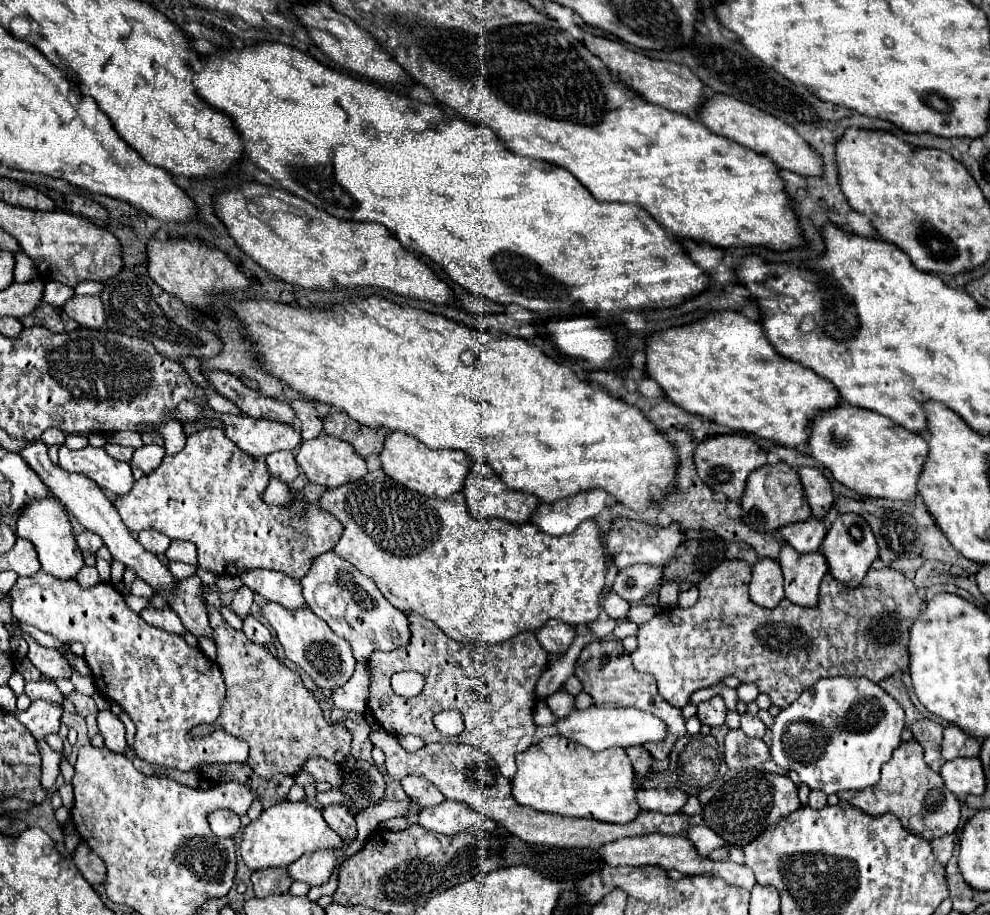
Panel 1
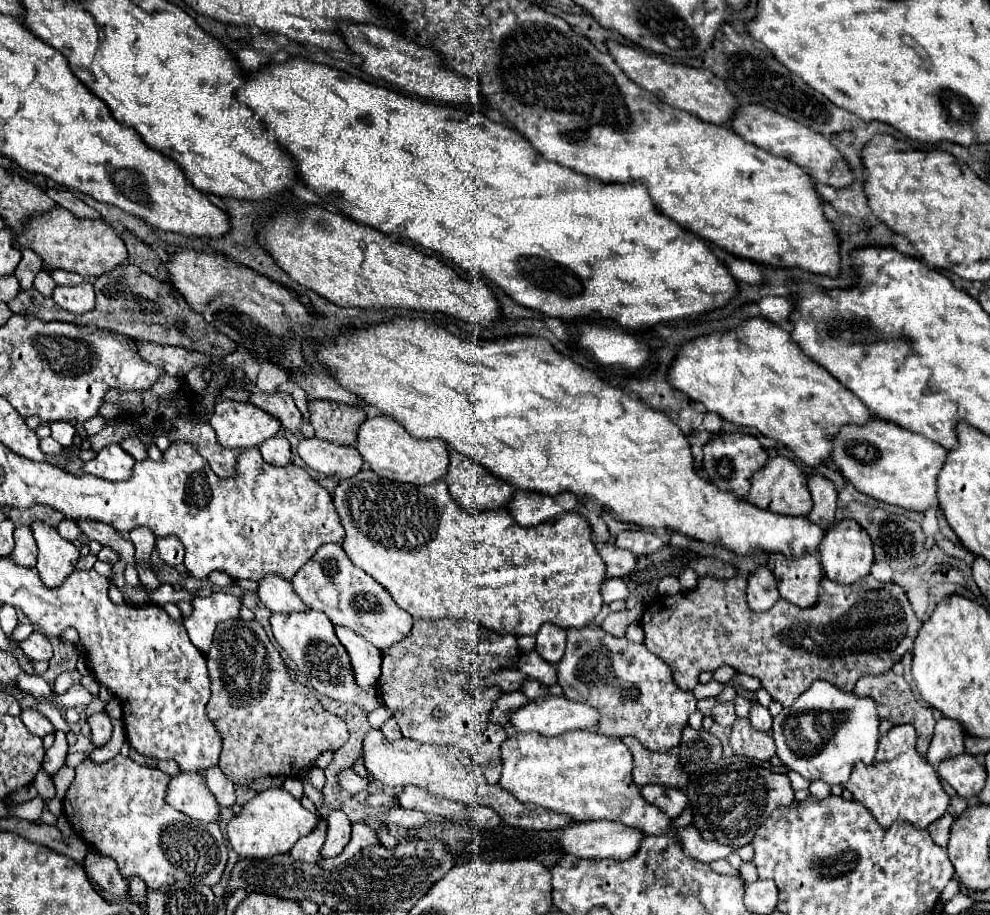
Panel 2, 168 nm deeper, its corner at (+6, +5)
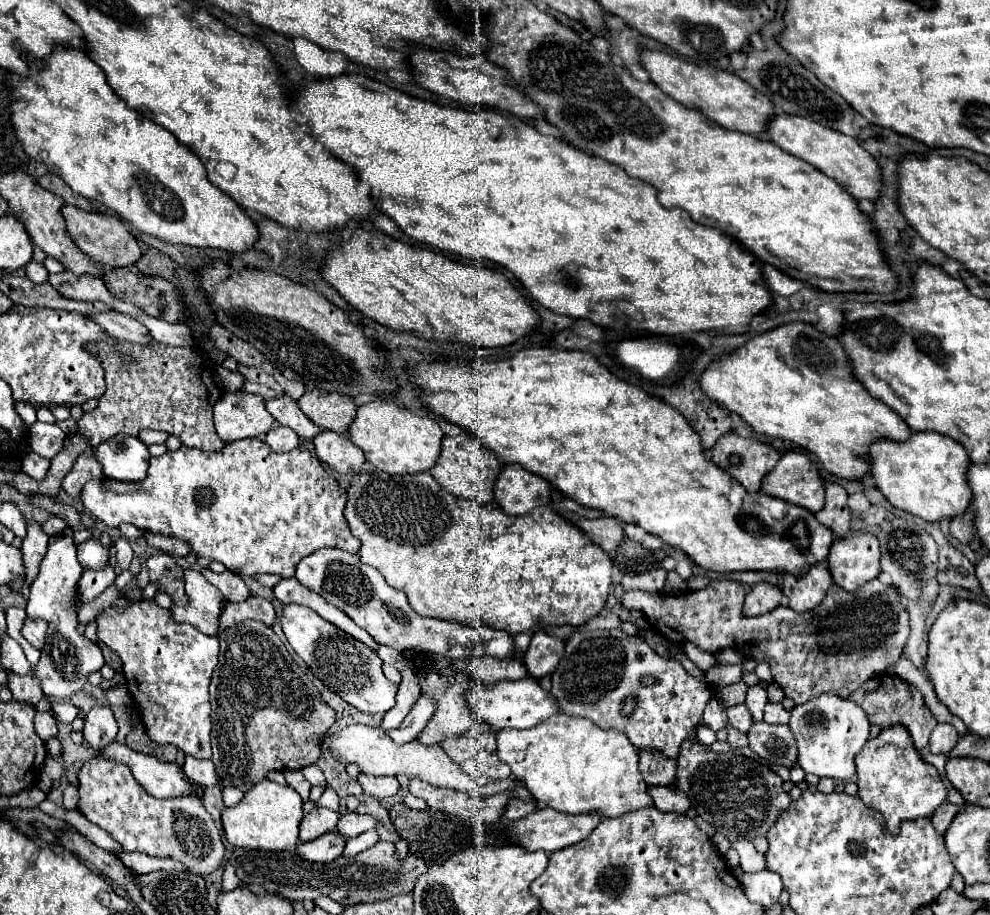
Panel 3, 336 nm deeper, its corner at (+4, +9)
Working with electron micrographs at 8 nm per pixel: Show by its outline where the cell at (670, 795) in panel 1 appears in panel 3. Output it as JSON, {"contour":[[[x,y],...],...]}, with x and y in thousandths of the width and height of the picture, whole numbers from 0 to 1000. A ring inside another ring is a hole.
{"contour":[[[656,860],[656,869],[666,886],[672,889],[694,889],[696,873],[684,860]]]}

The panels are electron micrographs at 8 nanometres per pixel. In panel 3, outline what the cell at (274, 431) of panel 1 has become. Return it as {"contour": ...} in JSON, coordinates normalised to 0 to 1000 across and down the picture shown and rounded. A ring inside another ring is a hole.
{"contour":[[[227,430],[215,445],[217,471],[223,482],[235,484],[241,480],[266,480],[276,467],[278,458],[268,447],[268,438],[254,430]]]}

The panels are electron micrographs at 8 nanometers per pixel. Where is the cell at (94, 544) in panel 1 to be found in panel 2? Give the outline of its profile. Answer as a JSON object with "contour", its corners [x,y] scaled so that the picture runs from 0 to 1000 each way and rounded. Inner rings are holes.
{"contour":[[[64,567],[56,578],[68,591],[76,591],[82,585],[82,580],[76,576],[76,569],[72,569],[72,567]]]}

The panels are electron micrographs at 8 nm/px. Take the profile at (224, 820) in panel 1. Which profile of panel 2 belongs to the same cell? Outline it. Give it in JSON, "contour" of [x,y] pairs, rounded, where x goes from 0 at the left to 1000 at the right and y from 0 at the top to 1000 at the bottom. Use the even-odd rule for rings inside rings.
{"contour":[[[197,843],[173,849],[169,856],[167,875],[199,897],[219,897],[221,893],[221,880],[217,878],[217,871],[209,864],[205,849]]]}

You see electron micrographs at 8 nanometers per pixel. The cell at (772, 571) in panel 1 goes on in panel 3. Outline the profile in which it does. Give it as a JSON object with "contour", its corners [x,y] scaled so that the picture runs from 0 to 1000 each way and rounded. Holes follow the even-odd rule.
{"contour":[[[765,637],[759,642],[759,646],[753,652],[753,661],[751,661],[751,670],[755,674],[765,674],[771,670],[781,668],[787,659],[789,659],[789,644],[777,637]]]}

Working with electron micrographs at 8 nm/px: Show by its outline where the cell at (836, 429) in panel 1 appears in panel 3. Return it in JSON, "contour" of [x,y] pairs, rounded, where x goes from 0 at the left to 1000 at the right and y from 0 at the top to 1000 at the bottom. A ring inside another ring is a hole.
{"contour":[[[920,473],[914,482],[884,480],[878,486],[878,519],[894,545],[934,569],[948,569],[977,558],[981,537],[975,526],[977,493],[951,473]]]}

